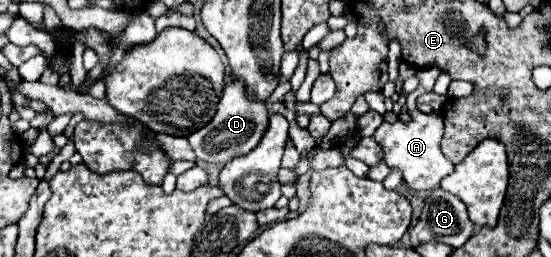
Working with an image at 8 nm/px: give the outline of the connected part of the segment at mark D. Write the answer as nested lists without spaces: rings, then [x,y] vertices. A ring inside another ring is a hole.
[[[230,78],[226,88],[224,88],[224,94],[218,102],[218,110],[216,110],[214,118],[204,128],[200,128],[200,130],[196,130],[188,136],[188,142],[194,148],[196,158],[204,160],[204,162],[214,162],[214,164],[226,164],[232,158],[248,154],[254,146],[258,146],[258,142],[260,142],[260,138],[266,130],[266,124],[268,124],[268,112],[266,110],[268,110],[268,106],[274,104],[276,100],[280,100],[290,90],[292,90],[290,82],[282,82],[266,102],[248,100],[248,96],[244,92],[244,84]]]

